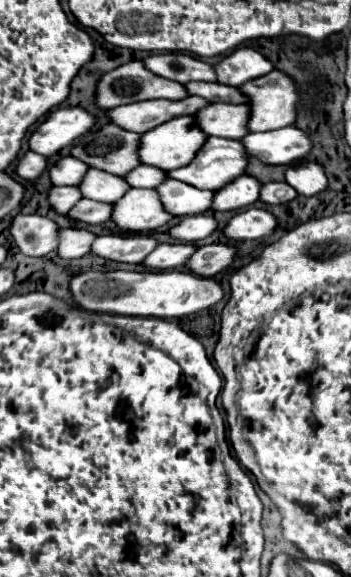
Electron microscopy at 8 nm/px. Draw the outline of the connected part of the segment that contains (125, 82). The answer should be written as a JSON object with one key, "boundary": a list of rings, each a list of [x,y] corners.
{"boundary":[[[131,60],[123,66],[107,72],[105,76],[101,76],[101,80],[97,84],[97,104],[101,108],[117,108],[117,106],[123,106],[123,104],[133,104],[133,102],[153,100],[153,98],[181,100],[181,98],[187,98],[187,96],[189,96],[189,92],[185,88],[185,84],[149,72],[141,60]]]}

